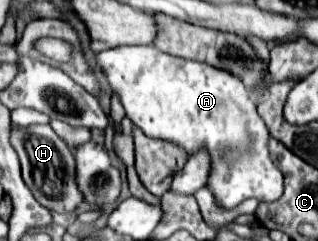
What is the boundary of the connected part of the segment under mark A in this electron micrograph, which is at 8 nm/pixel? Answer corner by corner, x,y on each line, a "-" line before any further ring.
154,45
144,47
114,47
98,53
98,65
110,81
112,89
118,91
126,115
132,119
136,127
140,127
148,137
170,141
190,153
198,153
206,149
210,155
210,175
208,189
212,191
218,207
234,209
248,197
255,197
260,202
274,202
284,191
283,174
270,159
268,141
270,133
264,119
258,115
254,101
244,89
242,81
222,69
214,69
206,63
186,61
178,57
170,57
168,53
158,51

